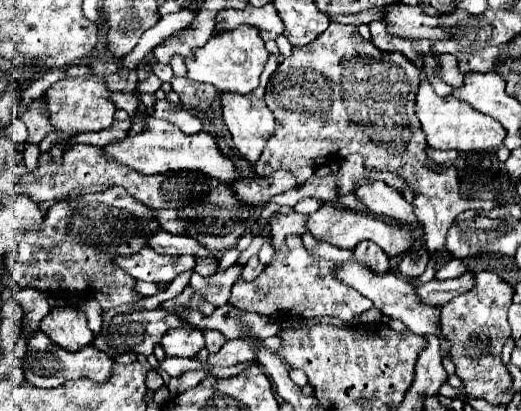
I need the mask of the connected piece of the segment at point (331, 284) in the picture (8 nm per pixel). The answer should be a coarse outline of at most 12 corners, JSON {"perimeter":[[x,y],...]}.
{"perimeter":[[300,237],[230,305],[276,319],[350,321],[372,307]]}

